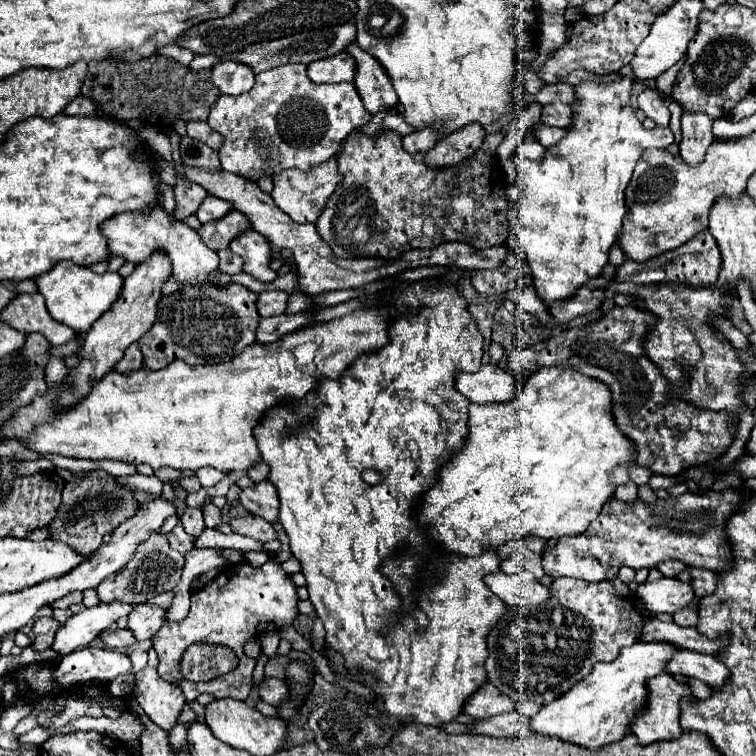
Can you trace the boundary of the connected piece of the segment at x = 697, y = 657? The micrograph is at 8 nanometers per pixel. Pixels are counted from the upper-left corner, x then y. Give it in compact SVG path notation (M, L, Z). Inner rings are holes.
M679 651L675 653L675 657L671 657L673 661L667 663L667 673L671 675L683 675L687 679L695 677L703 683L707 683L709 687L721 687L727 683L729 679L729 671L721 661L715 661L713 655L705 655L705 653L695 653L695 651Z

